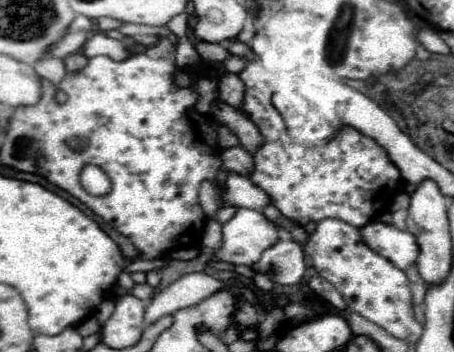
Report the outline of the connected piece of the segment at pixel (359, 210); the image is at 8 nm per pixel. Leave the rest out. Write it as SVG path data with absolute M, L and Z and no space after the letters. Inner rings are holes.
M231 42L227 48L231 54L243 56L247 60L245 70L239 74L239 78L247 86L243 110L265 136L261 150L253 156L253 184L261 186L271 196L273 204L283 212L283 216L301 226L305 226L307 222L319 222L323 218L339 218L357 228L369 224L375 216L373 196L377 194L377 190L393 180L399 182L401 178L399 170L391 164L385 150L381 150L377 142L349 126L343 126L331 142L321 146L307 148L293 142L287 134L281 114L271 104L273 86L269 80L269 72L261 66L261 60L255 58L249 46L243 42Z

